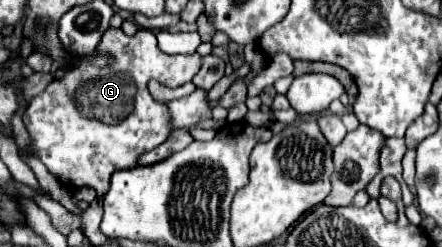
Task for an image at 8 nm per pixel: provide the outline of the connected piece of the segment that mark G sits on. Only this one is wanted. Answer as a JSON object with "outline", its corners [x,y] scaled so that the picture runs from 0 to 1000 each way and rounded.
{"outline":[[[247,113],[247,121],[238,130],[229,178],[224,178],[224,202],[256,219],[260,251],[256,251],[251,267],[238,267],[238,275],[215,275],[215,267],[201,267],[201,259],[174,259],[174,267],[156,275],[138,324],[120,324],[120,332],[93,372],[93,381],[84,381],[84,389],[70,405],[70,437],[57,445],[57,462],[52,462],[52,494],[57,494],[61,534],[70,543],[70,567],[75,567],[75,591],[70,591],[70,599],[88,623],[88,640],[97,648],[97,664],[111,680],[111,696],[115,696],[138,745],[161,753],[161,761],[188,761],[188,753],[197,753],[197,761],[210,761],[210,769],[219,777],[219,802],[233,802],[233,794],[242,785],[242,769],[247,769],[247,721],[251,721],[256,696],[265,696],[265,688],[287,688],[287,680],[305,680],[314,632],[328,623],[328,615],[337,615],[337,607],[346,607],[346,599],[355,599],[364,575],[378,567],[378,551],[382,551],[382,534],[387,534],[378,429],[351,413],[346,397],[337,397],[333,332],[337,332],[337,324],[364,324],[364,300],[400,300],[391,275],[441,275],[441,300],[446,300],[450,275],[455,275],[455,235],[459,235],[459,227],[446,219],[446,211],[437,211],[437,219],[396,219],[396,227],[373,219],[373,211],[364,211],[364,202],[355,194],[351,138],[346,138],[342,121],[328,121],[328,113],[314,113],[305,146],[287,146],[278,121]]]}

